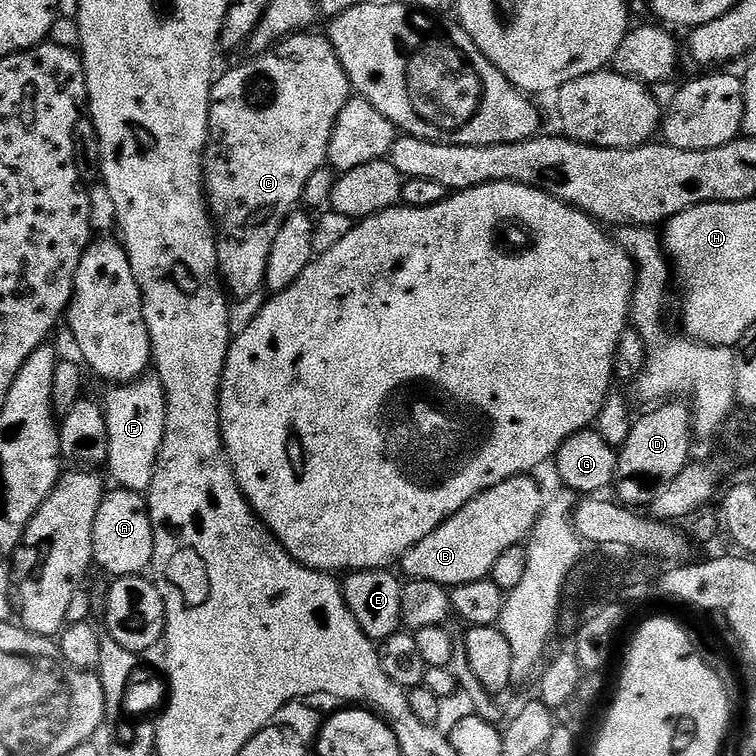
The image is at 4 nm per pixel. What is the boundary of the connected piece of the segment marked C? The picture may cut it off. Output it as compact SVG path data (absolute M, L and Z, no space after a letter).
M297 34L294 36L287 36L280 43L272 45L267 52L261 52L253 55L253 60L248 60L245 64L240 64L237 68L232 68L229 72L224 72L215 77L212 93L210 94L210 102L212 105L208 107L208 145L204 147L204 195L207 199L210 209L210 215L214 221L216 233L216 249L218 250L218 262L220 263L220 278L224 281L224 287L237 301L246 300L250 294L261 291L265 287L264 279L266 278L266 266L270 262L270 246L274 246L274 238L278 238L278 230L282 230L282 222L286 222L286 218L291 216L293 212L297 211L300 199L304 196L304 191L308 188L308 183L312 180L312 175L319 170L320 167L325 167L328 164L328 147L330 146L330 138L334 134L334 126L338 122L338 114L342 114L342 106L346 106L346 102L351 100L354 95L352 83L348 81L346 70L342 66L342 62L338 58L338 54L334 50L334 46L328 40L327 35L320 34L320 36L312 36L316 34Z

